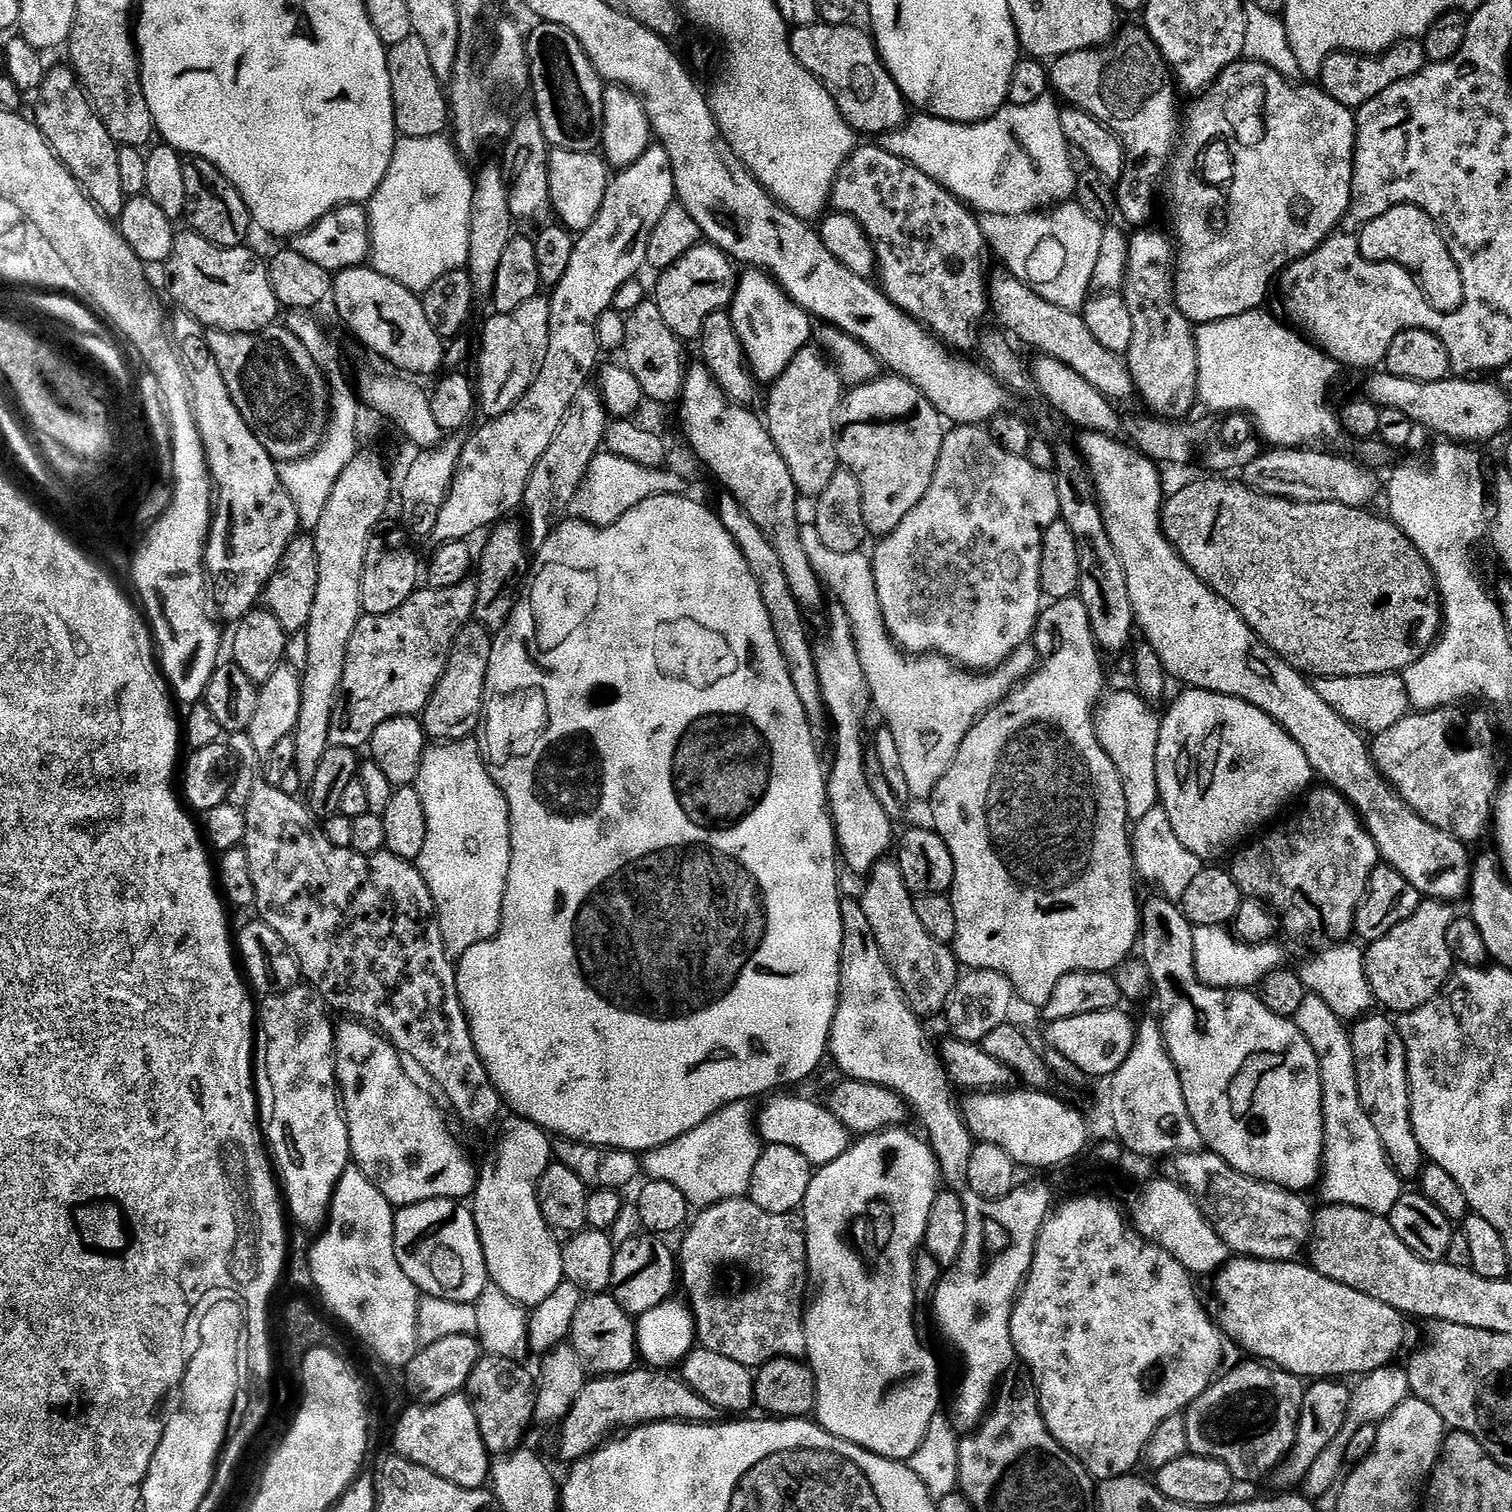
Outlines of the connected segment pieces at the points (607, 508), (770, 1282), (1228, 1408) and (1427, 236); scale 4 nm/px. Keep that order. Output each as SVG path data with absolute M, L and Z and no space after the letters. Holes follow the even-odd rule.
M601 450L590 462L585 478L567 508L567 515L573 521L591 524L595 529L608 528L618 522L626 510L634 510L638 502L646 502L646 498L681 495L685 491L683 478L668 471L638 466L638 462L629 462L627 458L618 458L610 451Z
M751 1198L721 1200L719 1204L705 1207L701 1212L704 1213L696 1221L693 1219L687 1225L686 1231L683 1233L683 1236L685 1235L684 1241L680 1244L680 1252L678 1248L678 1272L682 1277L682 1288L684 1284L689 1298L692 1299L690 1311L696 1321L696 1334L699 1343L718 1354L726 1354L726 1358L734 1358L741 1362L753 1362L752 1360L763 1362L777 1358L799 1357L804 1352L804 1309L806 1307L806 1281L808 1280L808 1245L804 1242L803 1223L795 1215L787 1212L762 1210L762 1206L755 1204ZM724 1230L734 1232L734 1234L730 1234L730 1238L734 1236L734 1238L740 1240L730 1248L730 1252L746 1254L746 1256L740 1256L738 1260L746 1260L750 1264L756 1288L748 1296L748 1308L752 1312L756 1310L756 1314L748 1314L748 1316L758 1316L758 1318L722 1318L720 1300L712 1300L710 1288L700 1290L700 1286L698 1286L700 1280L710 1280L708 1270L712 1270L714 1260L716 1260L716 1256L696 1256L696 1254L702 1254L702 1240L706 1238L704 1234L706 1232L708 1234L724 1232ZM774 1326L780 1326L780 1330L784 1328L784 1344L782 1344L780 1336L772 1334L772 1330L776 1330Z
M1264 1362L1248 1363L1252 1364L1240 1364L1213 1380L1209 1388L1193 1404L1188 1405L1184 1416L1188 1452L1193 1456L1208 1456L1211 1460L1221 1460L1232 1471L1233 1477L1240 1482L1244 1482L1246 1470L1252 1468L1254 1454L1246 1454L1246 1450L1244 1454L1240 1450L1234 1450L1236 1444L1238 1446L1272 1444L1272 1452L1280 1452L1278 1443L1280 1430L1292 1424L1292 1432L1297 1434L1300 1407L1306 1391L1299 1376L1292 1376L1281 1368L1269 1366ZM1224 1424L1228 1426L1226 1436L1224 1436ZM1236 1460L1250 1460L1250 1462L1248 1464L1238 1462L1236 1468Z
M1412 204L1393 205L1386 214L1364 224L1356 237L1359 252L1368 261L1402 265L1415 275L1432 308L1439 312L1455 312L1460 308L1464 300L1461 272L1449 254L1436 225L1420 208Z

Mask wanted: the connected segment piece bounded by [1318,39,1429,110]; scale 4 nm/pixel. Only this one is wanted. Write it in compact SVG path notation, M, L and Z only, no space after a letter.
M1419 39L1399 40L1397 44L1379 54L1357 54L1355 52L1333 52L1324 58L1318 77L1319 87L1334 102L1353 110L1359 110L1370 98L1378 98L1382 90L1394 86L1394 82L1410 79L1429 63L1424 53L1424 45Z

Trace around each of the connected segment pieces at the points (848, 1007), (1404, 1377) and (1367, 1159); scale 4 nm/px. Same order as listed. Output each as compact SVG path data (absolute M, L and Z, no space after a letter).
M848 898L841 899L840 909L842 910L842 926L844 927L844 945L842 946L842 958L840 959L840 982L839 982L839 1004L835 1010L834 1022L831 1026L831 1034L828 1036L828 1049L829 1055L834 1056L834 1060L837 1066L844 1072L842 1073L845 1077L849 1079L866 1081L874 1085L882 1085L884 1088L890 1089L892 1092L897 1093L902 1097L905 1103L911 1108L914 1118L916 1116L917 1120L920 1122L921 1126L924 1128L926 1134L926 1140L929 1148L936 1155L937 1164L940 1167L941 1181L943 1185L955 1196L959 1197L962 1202L963 1212L967 1212L968 1208L972 1208L972 1200L979 1200L980 1195L973 1192L972 1188L968 1185L969 1178L969 1160L970 1154L972 1153L974 1147L974 1137L969 1131L968 1127L964 1124L963 1113L958 1105L958 1096L954 1093L955 1089L953 1083L949 1077L946 1067L942 1063L942 1059L939 1055L937 1047L931 1044L923 1026L920 1024L919 1015L912 1011L911 1005L904 998L903 992L900 988L900 983L897 981L896 976L892 972L892 968L889 966L888 961L884 958L884 952L878 946L876 941L876 935L870 930L870 922L866 919L866 914L862 910L859 899L853 898L853 900L848 900Z
M1396 1367L1379 1368L1373 1372L1361 1375L1357 1379L1360 1381L1357 1382L1356 1388L1354 1384L1354 1387L1351 1389L1352 1397L1348 1403L1348 1417L1344 1423L1344 1428L1338 1434L1338 1438L1334 1438L1334 1442L1330 1442L1330 1446L1326 1446L1326 1450L1322 1450L1322 1454L1318 1454L1318 1458L1310 1466L1308 1473L1304 1475L1302 1481L1304 1489L1302 1489L1302 1492L1305 1497L1319 1498L1324 1496L1326 1490L1330 1490L1341 1479L1340 1467L1345 1467L1346 1464L1344 1451L1348 1445L1348 1439L1352 1437L1352 1431L1355 1428L1361 1428L1364 1424L1379 1425L1402 1401L1409 1399L1407 1367Z
M1311 994L1305 995L1302 1006L1298 1006L1294 1022L1306 1042L1310 1042L1316 1061L1320 1064L1322 1167L1318 1172L1318 1181L1323 1203L1345 1204L1387 1217L1402 1195L1402 1176L1388 1161L1382 1138L1378 1138L1378 1130L1374 1130L1374 1122L1370 1122L1360 1101L1349 1029L1345 1021L1336 1016L1326 1002L1322 1002L1322 998Z

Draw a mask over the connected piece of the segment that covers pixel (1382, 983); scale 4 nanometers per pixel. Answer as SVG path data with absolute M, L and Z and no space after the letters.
M1431 898L1421 899L1420 905L1415 908L1405 920L1400 920L1382 938L1371 941L1364 952L1364 969L1366 978L1372 987L1372 995L1389 1008L1389 1013L1403 1014L1421 1008L1426 1002L1436 997L1436 993L1444 986L1454 968L1452 951L1446 942L1446 930L1454 919L1453 905L1443 900Z

